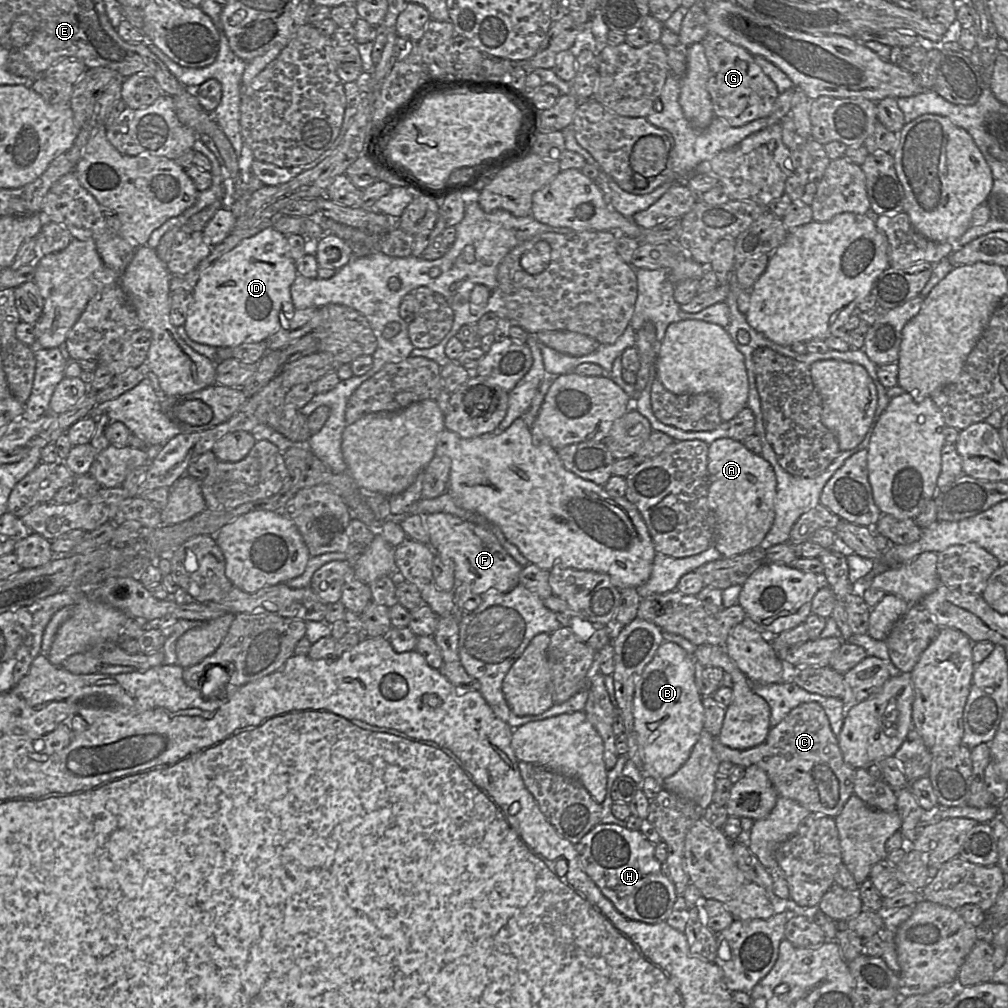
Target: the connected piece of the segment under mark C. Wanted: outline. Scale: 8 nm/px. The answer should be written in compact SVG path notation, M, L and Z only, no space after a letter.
M816 702L800 704L776 726L758 746L737 750L713 741L713 750L721 762L744 768L757 765L768 775L779 797L789 798L812 813L835 818L854 794L855 769L843 759L838 739L833 734L824 709Z

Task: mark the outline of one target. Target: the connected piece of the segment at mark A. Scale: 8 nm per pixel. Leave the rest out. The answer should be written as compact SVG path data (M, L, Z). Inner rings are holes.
M719 438L708 445L707 502L714 519L713 546L723 558L760 545L775 518L776 476L770 463L749 451L742 442Z

